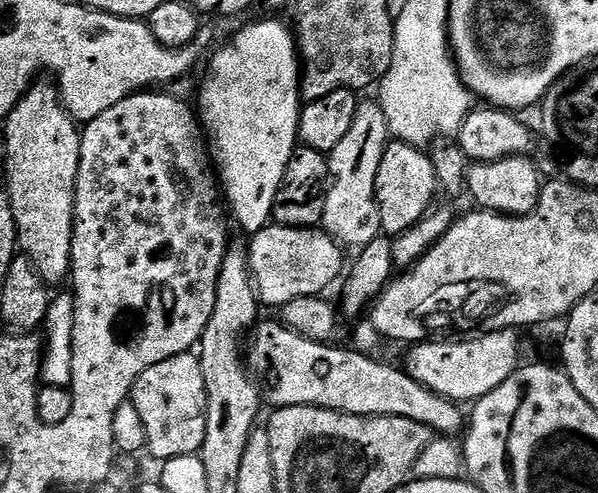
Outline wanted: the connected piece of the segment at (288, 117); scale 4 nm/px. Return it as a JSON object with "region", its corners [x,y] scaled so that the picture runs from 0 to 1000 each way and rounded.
{"region":[[[468,41],[468,43],[428,43],[423,47],[423,51],[415,51],[410,55],[410,59],[398,61],[396,67],[391,69],[390,75],[385,77],[383,83],[378,85],[376,91],[371,93],[370,99],[365,101],[363,108],[356,112],[355,134],[351,134],[348,140],[348,158],[343,160],[341,174],[338,174],[336,181],[333,174],[333,181],[331,181],[331,197],[334,189],[334,221],[331,213],[331,243],[344,272],[346,292],[351,296],[351,325],[358,337],[358,349],[365,361],[365,373],[371,385],[373,406],[378,410],[380,422],[385,426],[386,438],[391,442],[391,448],[393,448],[391,438],[395,438],[396,452],[401,454],[403,460],[410,465],[411,469],[410,475],[415,475],[415,477],[430,473],[430,469],[441,462],[443,456],[450,454],[450,450],[455,448],[455,422],[458,420],[458,404],[465,396],[465,379],[468,377],[468,373],[472,371],[472,363],[478,355],[478,339],[485,331],[488,312],[493,310],[498,300],[498,272],[502,268],[502,225],[505,219],[505,199],[502,195],[502,160],[505,154],[505,134],[502,130],[502,112],[495,95],[495,79],[493,79],[490,61],[483,57],[483,53],[477,49],[473,41]]]}

